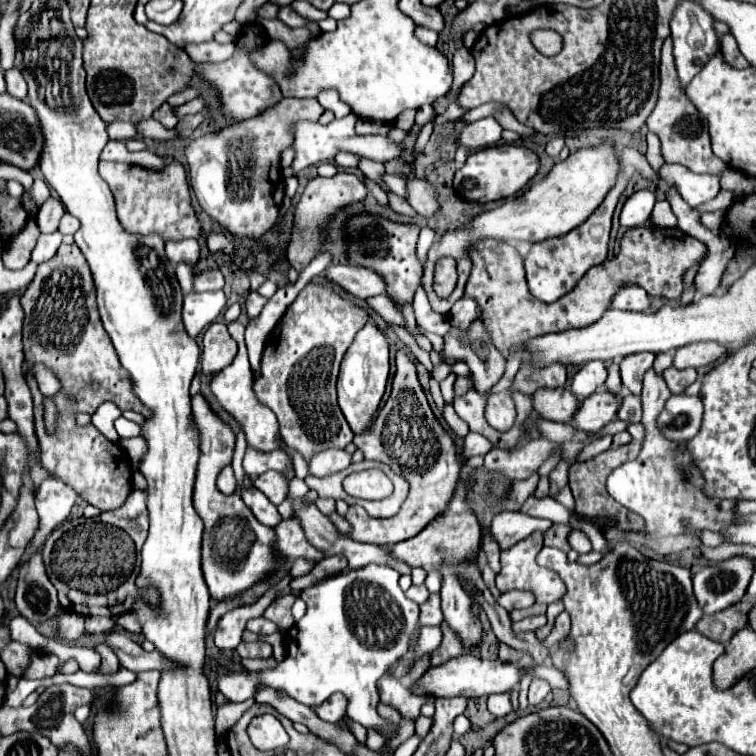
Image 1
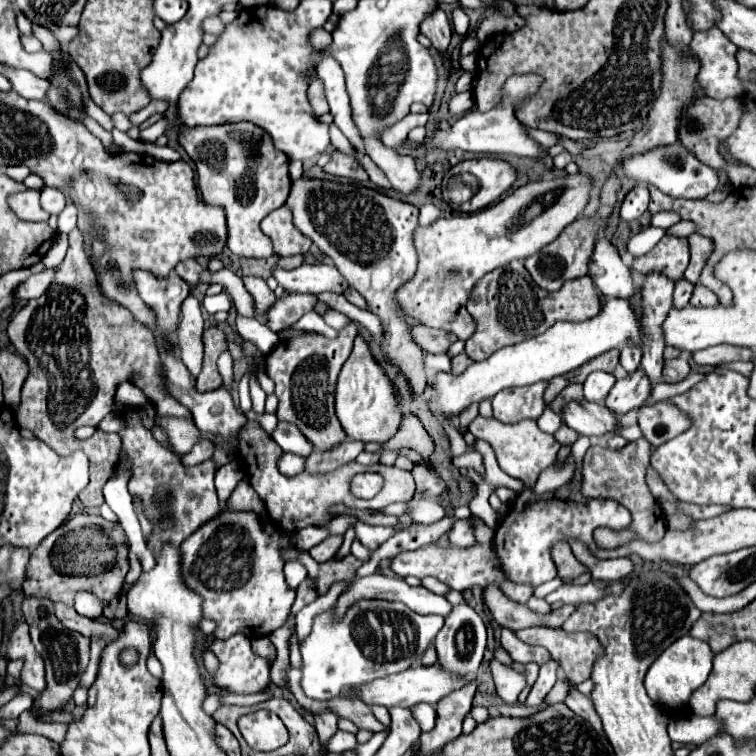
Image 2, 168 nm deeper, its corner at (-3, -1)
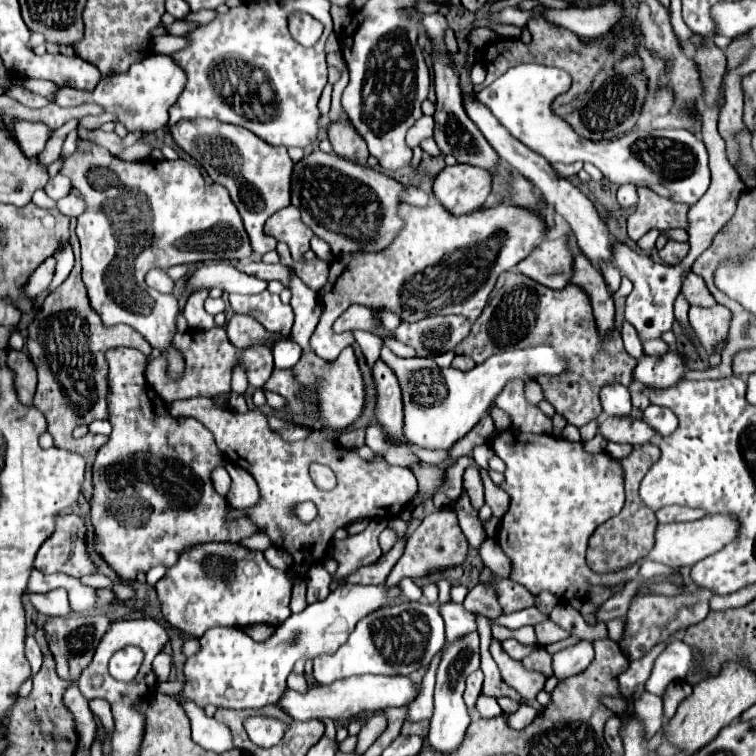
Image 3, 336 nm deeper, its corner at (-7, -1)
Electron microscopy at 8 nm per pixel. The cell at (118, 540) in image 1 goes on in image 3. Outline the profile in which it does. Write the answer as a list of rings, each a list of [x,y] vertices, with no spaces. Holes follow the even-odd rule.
[[[75,514],[60,515],[56,519],[56,531],[42,543],[34,567],[42,573],[68,573],[72,577],[84,577],[96,573],[96,565],[90,558],[84,519]]]

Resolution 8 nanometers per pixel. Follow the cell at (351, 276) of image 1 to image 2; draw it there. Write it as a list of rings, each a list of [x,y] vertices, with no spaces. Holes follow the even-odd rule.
[[[300,265],[292,271],[272,269],[272,277],[286,293],[344,293],[348,283],[332,265]]]

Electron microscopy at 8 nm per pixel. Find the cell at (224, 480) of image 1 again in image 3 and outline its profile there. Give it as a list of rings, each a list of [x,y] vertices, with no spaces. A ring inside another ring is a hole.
[[[218,467],[218,469],[212,473],[212,483],[214,483],[214,487],[216,487],[216,491],[218,491],[220,495],[226,495],[228,489],[230,489],[232,479],[230,479],[230,475],[228,475],[228,471],[226,471],[224,467]]]

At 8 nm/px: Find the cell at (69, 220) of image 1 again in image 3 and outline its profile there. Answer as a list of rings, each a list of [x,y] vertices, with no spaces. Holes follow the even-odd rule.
[[[70,193],[58,201],[58,211],[66,217],[78,217],[80,213],[84,213],[84,201],[78,195]]]

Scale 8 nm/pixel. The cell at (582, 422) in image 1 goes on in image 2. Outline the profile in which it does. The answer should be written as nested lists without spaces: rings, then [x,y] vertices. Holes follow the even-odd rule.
[[[638,367],[634,373],[628,373],[626,377],[616,381],[606,399],[606,405],[618,415],[624,415],[630,409],[642,407],[648,401],[650,393],[652,393],[652,381]]]

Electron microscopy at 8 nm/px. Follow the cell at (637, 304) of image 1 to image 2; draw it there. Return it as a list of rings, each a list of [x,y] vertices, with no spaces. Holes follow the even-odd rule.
[[[606,237],[596,239],[596,247],[588,263],[588,275],[596,283],[598,291],[606,297],[630,299],[636,293],[630,267],[622,263],[618,249]]]

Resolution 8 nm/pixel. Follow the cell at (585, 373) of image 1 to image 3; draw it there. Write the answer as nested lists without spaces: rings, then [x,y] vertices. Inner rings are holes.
[[[606,383],[600,389],[600,403],[604,415],[628,415],[632,409],[630,391],[620,383]]]

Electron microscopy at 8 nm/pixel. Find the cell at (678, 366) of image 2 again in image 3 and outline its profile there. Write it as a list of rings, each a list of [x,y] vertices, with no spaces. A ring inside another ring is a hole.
[[[662,339],[652,341],[652,343],[644,343],[644,353],[646,353],[646,355],[662,357],[662,355],[666,355],[666,353],[670,353],[670,351],[672,351],[672,349],[670,349]]]

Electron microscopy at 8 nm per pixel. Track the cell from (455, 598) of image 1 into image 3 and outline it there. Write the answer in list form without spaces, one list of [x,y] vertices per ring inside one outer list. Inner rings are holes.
[[[472,631],[468,635],[458,637],[452,641],[444,651],[436,673],[436,693],[434,693],[434,717],[430,721],[430,733],[428,743],[438,751],[454,751],[460,745],[460,739],[464,737],[464,731],[470,723],[470,715],[464,707],[464,681],[470,673],[480,669],[480,635],[478,631]]]

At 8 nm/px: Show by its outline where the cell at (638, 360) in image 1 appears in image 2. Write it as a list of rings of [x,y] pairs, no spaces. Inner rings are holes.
[[[628,345],[628,347],[624,347],[624,349],[620,351],[620,365],[622,365],[628,373],[632,373],[632,371],[638,369],[640,359],[642,359],[642,351],[640,351],[640,347],[632,347],[632,345]]]

